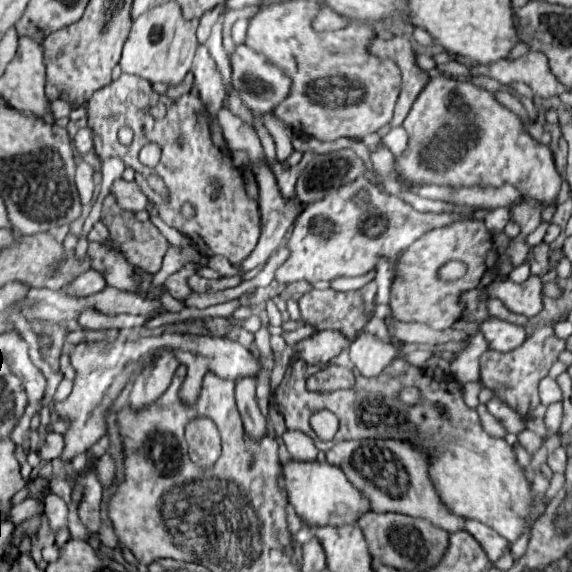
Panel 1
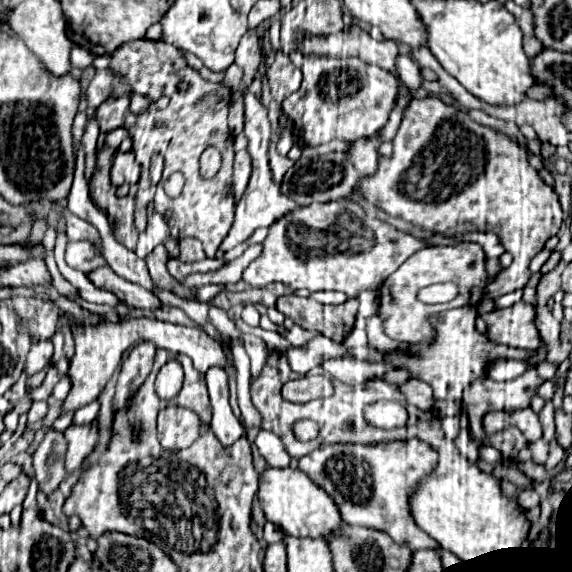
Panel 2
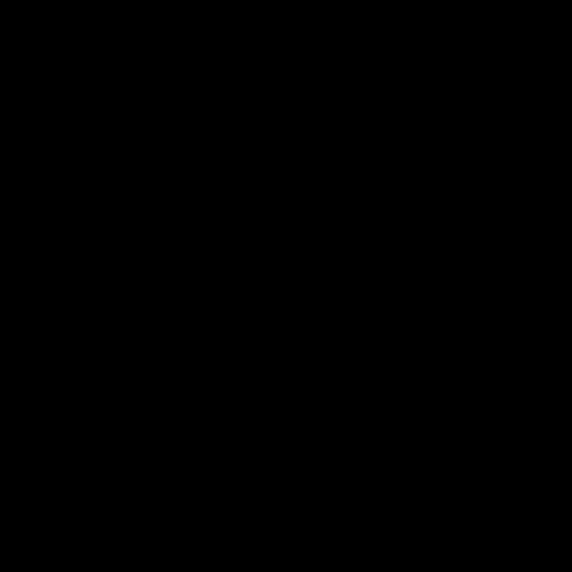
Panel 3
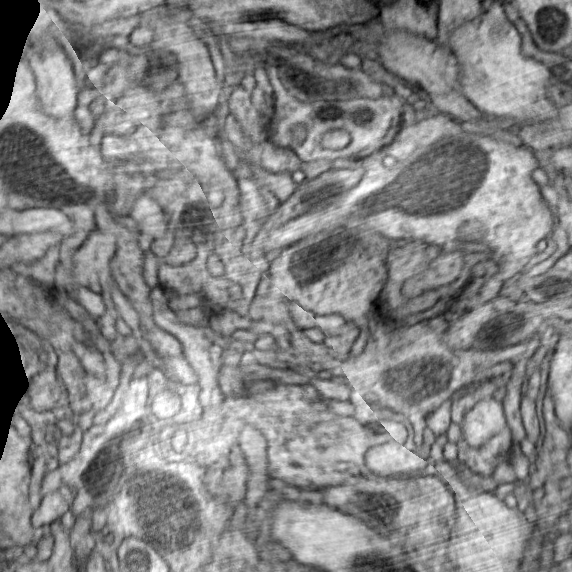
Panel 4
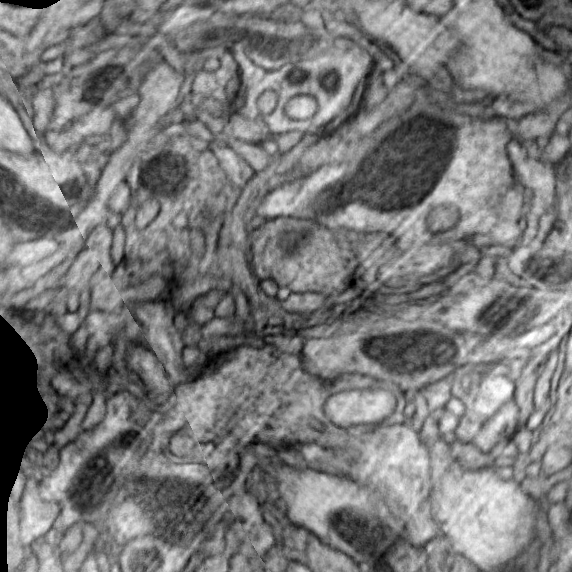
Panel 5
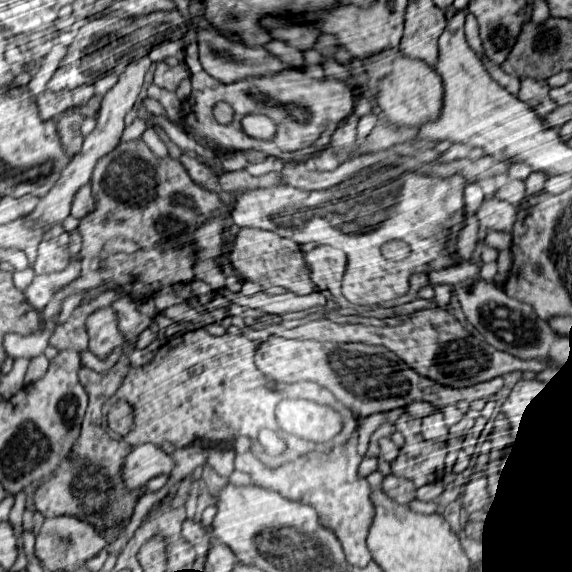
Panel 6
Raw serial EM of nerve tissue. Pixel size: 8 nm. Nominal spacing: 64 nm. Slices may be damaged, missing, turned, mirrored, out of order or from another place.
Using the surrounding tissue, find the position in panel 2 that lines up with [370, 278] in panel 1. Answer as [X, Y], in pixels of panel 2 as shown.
[354, 295]

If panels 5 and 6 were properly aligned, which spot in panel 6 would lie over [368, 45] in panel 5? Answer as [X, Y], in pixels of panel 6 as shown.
[353, 88]

